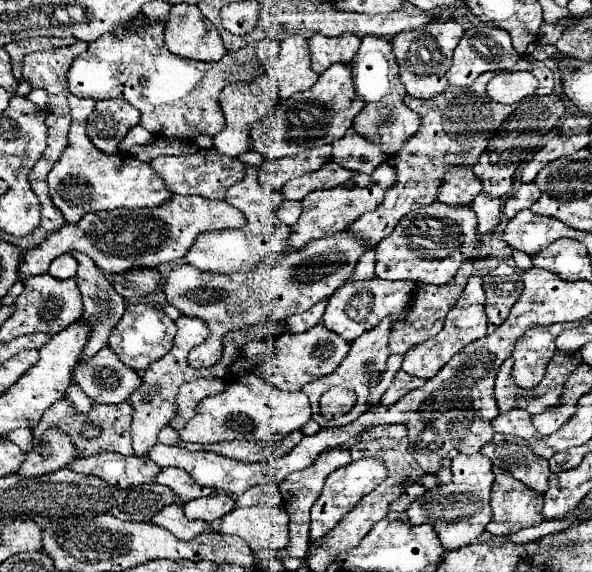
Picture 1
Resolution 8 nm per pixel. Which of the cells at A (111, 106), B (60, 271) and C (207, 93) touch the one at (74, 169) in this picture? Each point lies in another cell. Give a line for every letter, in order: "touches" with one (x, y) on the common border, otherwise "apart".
A: touches (90, 138)
B: apart
C: touches (82, 97)

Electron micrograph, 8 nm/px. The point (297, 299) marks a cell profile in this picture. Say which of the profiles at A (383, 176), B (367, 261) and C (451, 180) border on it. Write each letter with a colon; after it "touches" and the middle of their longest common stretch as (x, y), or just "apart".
A: touches (320, 238)
B: touches (357, 262)
C: apart

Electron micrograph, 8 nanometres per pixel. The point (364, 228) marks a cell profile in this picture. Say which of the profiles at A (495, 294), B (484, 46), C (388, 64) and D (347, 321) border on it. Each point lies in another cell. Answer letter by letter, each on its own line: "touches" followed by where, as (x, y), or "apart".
A: apart
B: touches (470, 84)
C: touches (416, 130)
D: apart

